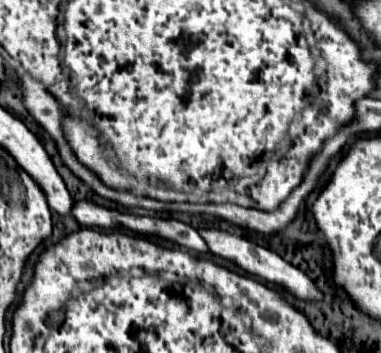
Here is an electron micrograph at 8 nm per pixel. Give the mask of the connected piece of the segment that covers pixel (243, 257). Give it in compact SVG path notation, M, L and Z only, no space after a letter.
M208 227L208 229L198 229L198 233L202 235L202 239L206 241L210 253L218 255L218 257L224 257L224 259L230 259L234 261L236 265L240 265L244 271L252 273L252 275L258 275L270 283L278 283L282 287L286 287L288 291L292 291L296 297L300 299L310 299L310 301L322 301L324 295L318 291L318 287L308 279L306 273L302 273L300 269L296 269L294 265L290 265L288 261L284 261L280 255L276 255L274 251L268 251L266 247L254 243L254 241L248 241L246 237L238 237L238 235L232 235L232 233L226 233L226 231L220 231L220 229L214 229L214 227Z

